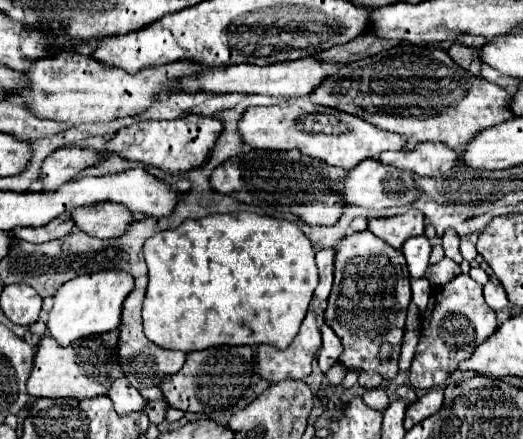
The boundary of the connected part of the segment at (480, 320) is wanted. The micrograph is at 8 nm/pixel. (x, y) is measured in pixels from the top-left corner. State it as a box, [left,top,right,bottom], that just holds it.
[410,274,498,388]

